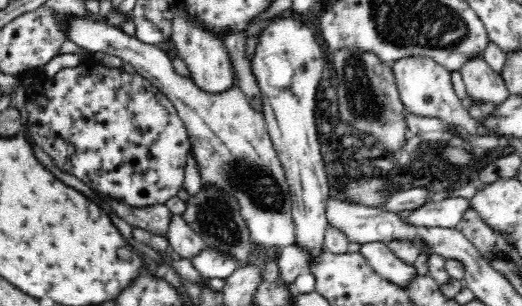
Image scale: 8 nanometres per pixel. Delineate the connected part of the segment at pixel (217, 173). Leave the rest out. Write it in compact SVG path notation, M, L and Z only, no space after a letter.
M69 17L64 26L71 42L91 53L107 52L129 62L137 73L149 79L174 104L178 116L185 123L191 153L199 163L202 185L237 197L239 213L247 223L253 243L277 250L295 243L290 188L282 162L270 139L264 115L251 107L239 87L229 88L221 94L209 94L190 78L179 76L172 60L156 45L145 44L136 35L127 35L97 19Z

